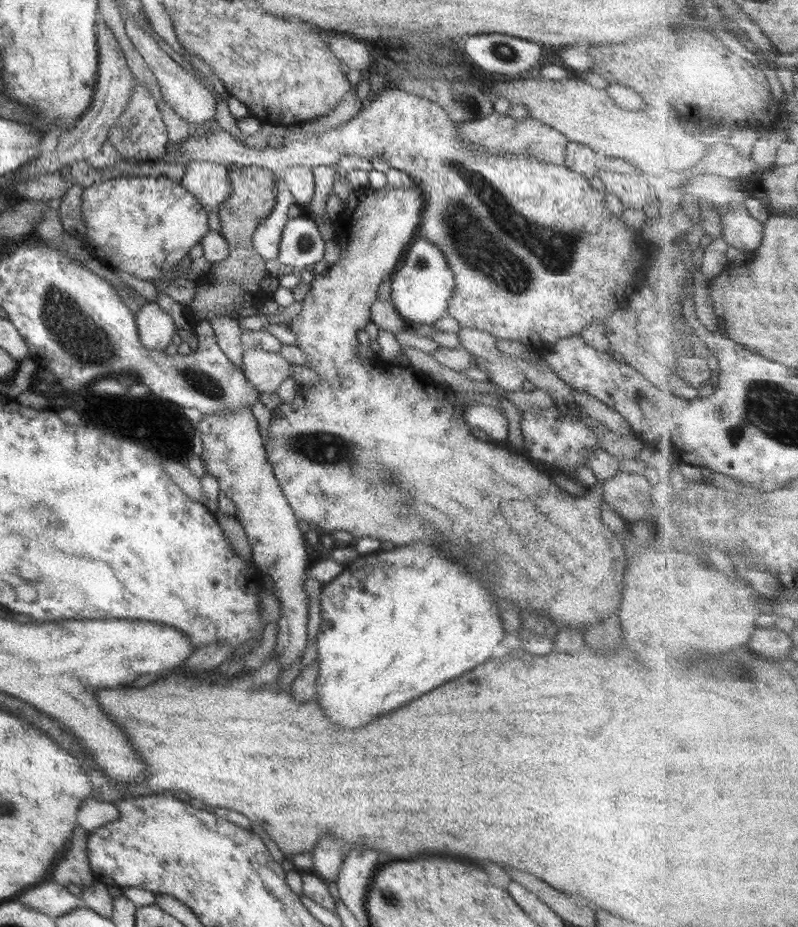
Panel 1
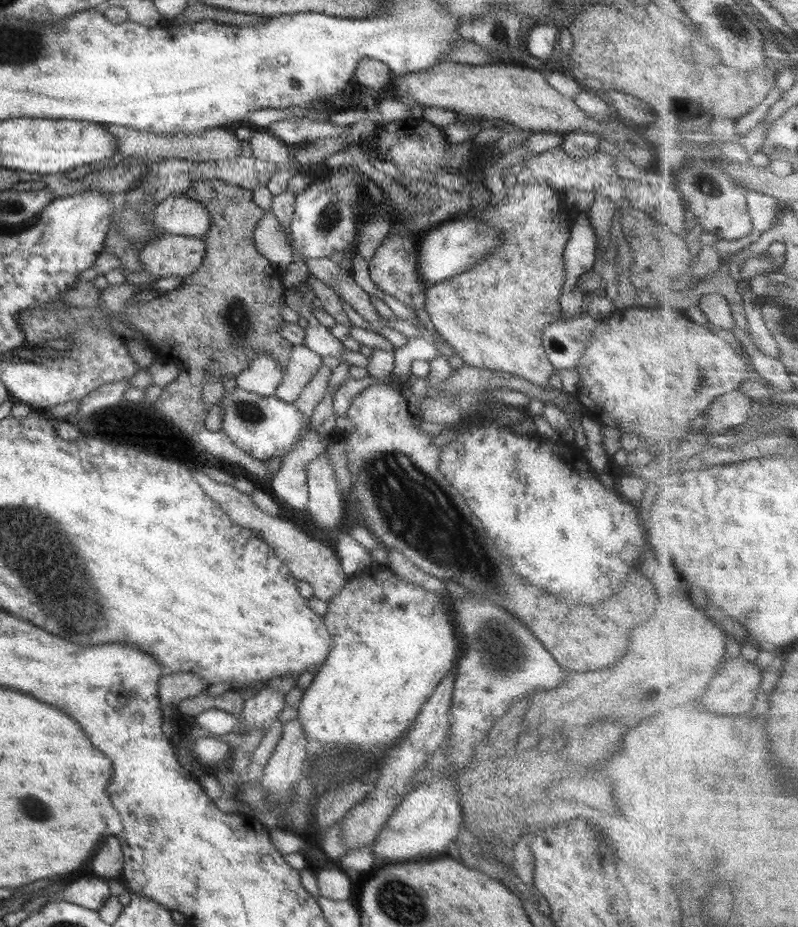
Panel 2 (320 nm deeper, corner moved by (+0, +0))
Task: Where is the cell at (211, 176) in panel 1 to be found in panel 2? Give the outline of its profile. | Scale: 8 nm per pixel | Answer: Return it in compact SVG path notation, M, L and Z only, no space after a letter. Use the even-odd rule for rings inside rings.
M170 194L151 210L152 222L163 234L202 237L210 223L203 204L184 194Z

